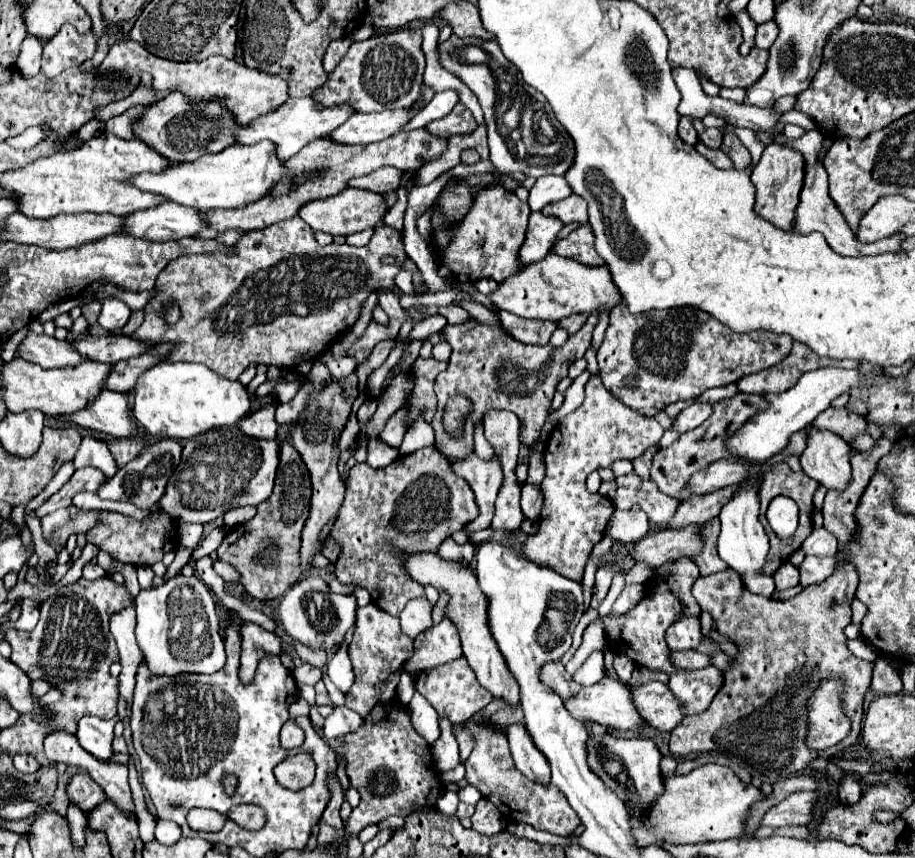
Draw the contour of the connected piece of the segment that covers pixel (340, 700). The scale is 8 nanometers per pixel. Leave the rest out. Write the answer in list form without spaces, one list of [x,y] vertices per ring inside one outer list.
[[[326,673],[322,675],[322,681],[324,681],[326,689],[328,689],[328,695],[332,699],[332,705],[344,705],[344,693],[340,689],[336,689],[336,685],[330,681],[330,677]]]

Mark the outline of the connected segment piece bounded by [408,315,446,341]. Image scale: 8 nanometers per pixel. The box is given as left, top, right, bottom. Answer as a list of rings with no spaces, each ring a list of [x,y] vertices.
[[[434,315],[434,317],[428,317],[424,321],[418,321],[414,325],[414,329],[410,331],[408,335],[408,341],[416,341],[416,339],[426,339],[434,333],[438,333],[442,327],[446,325],[446,319],[442,315]]]

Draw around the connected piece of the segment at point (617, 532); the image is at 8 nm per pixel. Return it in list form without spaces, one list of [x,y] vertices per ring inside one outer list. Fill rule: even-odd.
[[[616,509],[604,531],[614,541],[636,543],[638,539],[646,537],[648,519],[646,519],[644,511],[620,511],[620,509]]]

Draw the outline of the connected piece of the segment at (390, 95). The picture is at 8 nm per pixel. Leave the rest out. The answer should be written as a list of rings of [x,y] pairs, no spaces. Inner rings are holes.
[[[406,27],[406,29],[400,29],[400,31],[394,31],[394,33],[386,33],[386,35],[374,35],[366,41],[360,41],[360,43],[352,43],[350,49],[346,51],[346,55],[340,59],[340,63],[336,65],[336,69],[332,73],[328,73],[328,81],[324,83],[324,87],[320,87],[320,91],[316,91],[314,99],[316,103],[320,103],[322,107],[334,107],[334,105],[340,105],[340,103],[348,103],[354,111],[386,111],[386,109],[408,109],[416,103],[416,99],[420,97],[422,93],[422,75],[424,75],[424,53],[420,49],[422,45],[422,31],[420,29],[412,29],[412,27]]]

